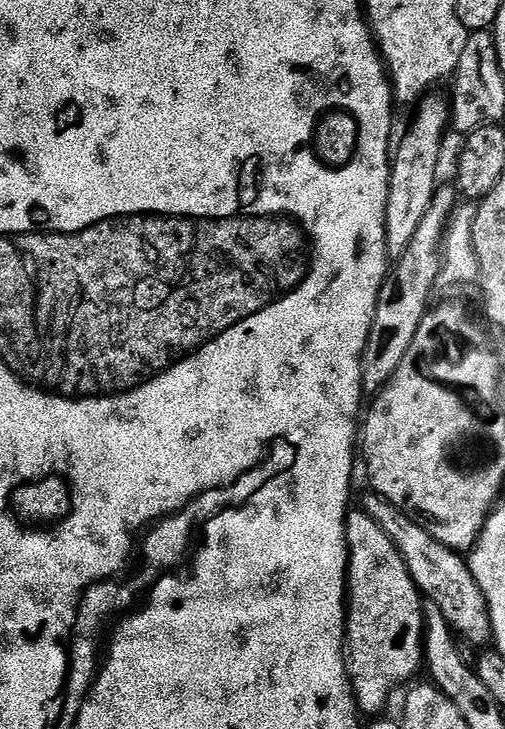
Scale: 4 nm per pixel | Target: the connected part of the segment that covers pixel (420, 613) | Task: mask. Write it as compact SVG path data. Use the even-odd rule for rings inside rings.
M361 510L349 511L348 530L346 652L350 657L350 679L365 709L380 708L395 684L407 685L407 680L425 667L426 600L396 544L374 518Z

